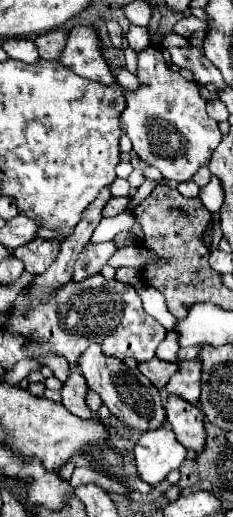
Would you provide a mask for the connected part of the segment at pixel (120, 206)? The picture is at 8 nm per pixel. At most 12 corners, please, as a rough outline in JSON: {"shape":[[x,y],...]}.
{"shape":[[110,198],[104,216],[116,216],[124,212],[128,198]]}

